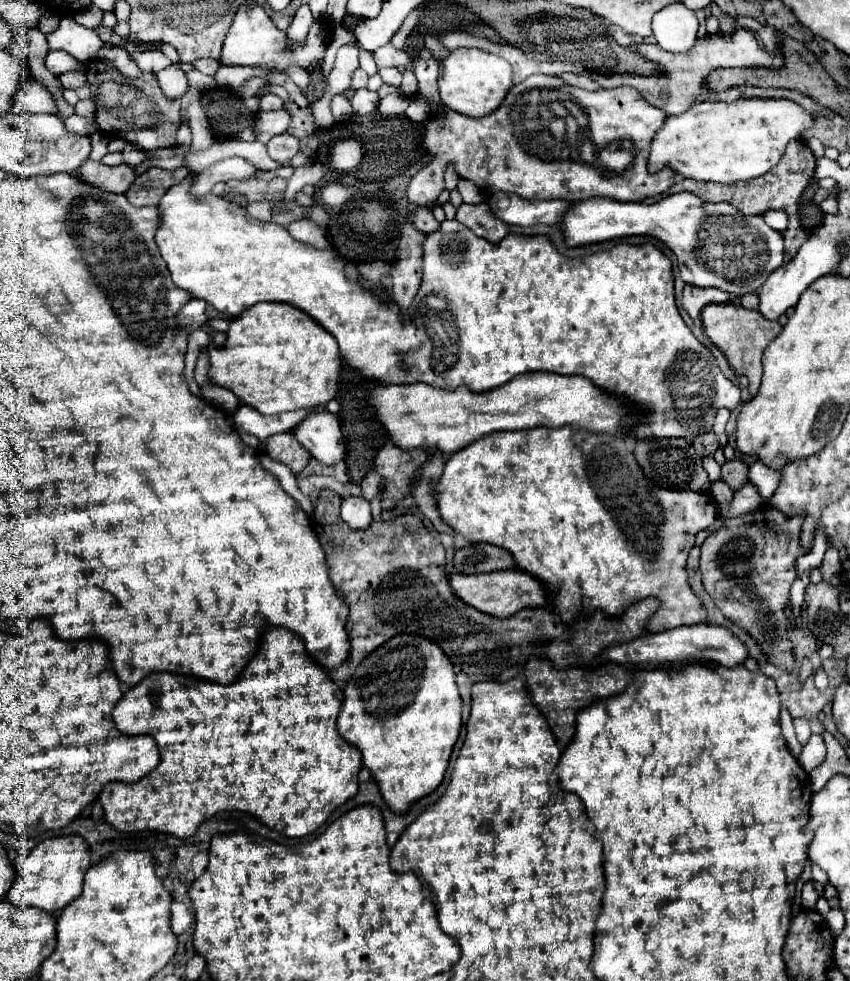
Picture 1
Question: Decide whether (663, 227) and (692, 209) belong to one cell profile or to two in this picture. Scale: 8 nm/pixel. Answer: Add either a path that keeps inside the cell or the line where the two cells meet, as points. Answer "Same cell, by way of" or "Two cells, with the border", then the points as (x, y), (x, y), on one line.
Same cell, by way of (682, 222)

